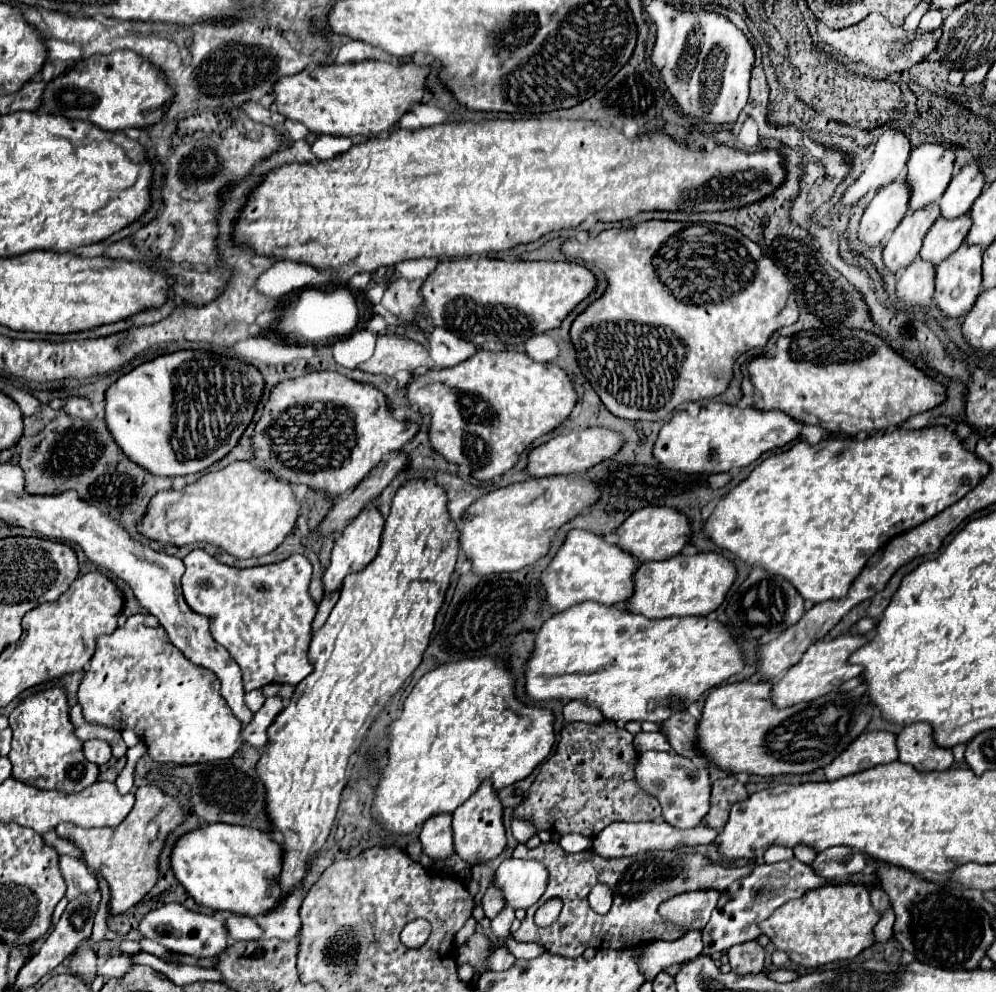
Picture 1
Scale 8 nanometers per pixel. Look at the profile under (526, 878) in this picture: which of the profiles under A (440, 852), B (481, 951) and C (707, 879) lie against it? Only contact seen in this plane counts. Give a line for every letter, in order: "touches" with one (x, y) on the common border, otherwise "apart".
A: apart
B: apart
C: touches (547, 876)

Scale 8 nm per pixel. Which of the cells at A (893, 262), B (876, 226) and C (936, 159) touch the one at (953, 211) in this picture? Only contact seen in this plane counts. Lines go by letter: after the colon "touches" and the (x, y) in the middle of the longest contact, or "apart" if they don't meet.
A: touches (938, 208)
B: apart
C: touches (947, 186)

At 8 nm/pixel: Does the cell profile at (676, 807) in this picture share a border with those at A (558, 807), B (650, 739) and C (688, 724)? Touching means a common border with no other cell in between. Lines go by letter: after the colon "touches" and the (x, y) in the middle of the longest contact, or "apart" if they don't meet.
A: touches (643, 789)
B: touches (655, 749)
C: touches (682, 754)

